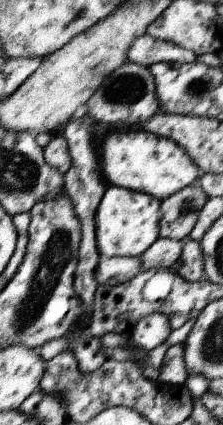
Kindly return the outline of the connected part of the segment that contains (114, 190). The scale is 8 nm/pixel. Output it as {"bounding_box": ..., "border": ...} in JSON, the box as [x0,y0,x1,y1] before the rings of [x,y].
{"bounding_box":[95,185,160,258],"border":[[[109,185],[98,202],[95,221],[95,242],[102,258],[138,257],[159,237],[160,201],[151,195]]]}

